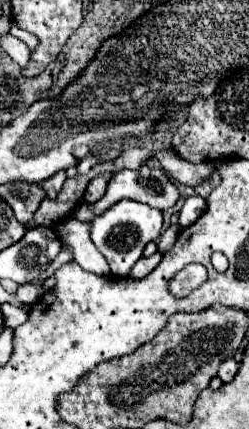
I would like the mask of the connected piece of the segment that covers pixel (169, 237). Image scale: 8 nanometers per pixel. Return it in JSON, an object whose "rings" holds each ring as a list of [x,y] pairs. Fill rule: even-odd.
{"rings":[[[171,225],[163,235],[161,235],[161,239],[159,239],[159,243],[157,243],[157,247],[159,247],[159,251],[161,253],[167,253],[171,247],[173,247],[173,243],[175,243],[175,239],[177,239],[177,227],[175,225]]]}

